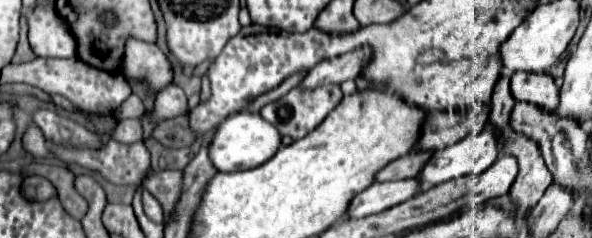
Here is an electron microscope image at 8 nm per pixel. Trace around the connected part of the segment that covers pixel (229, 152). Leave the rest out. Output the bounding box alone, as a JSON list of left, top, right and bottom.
[210,111,282,171]

